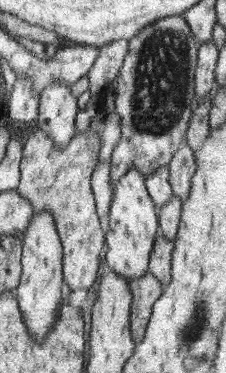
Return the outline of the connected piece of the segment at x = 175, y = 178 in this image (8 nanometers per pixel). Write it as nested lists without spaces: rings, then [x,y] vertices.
[[[184,139],[173,157],[170,167],[170,183],[175,195],[184,200],[190,195],[192,179],[197,169],[196,152]]]

